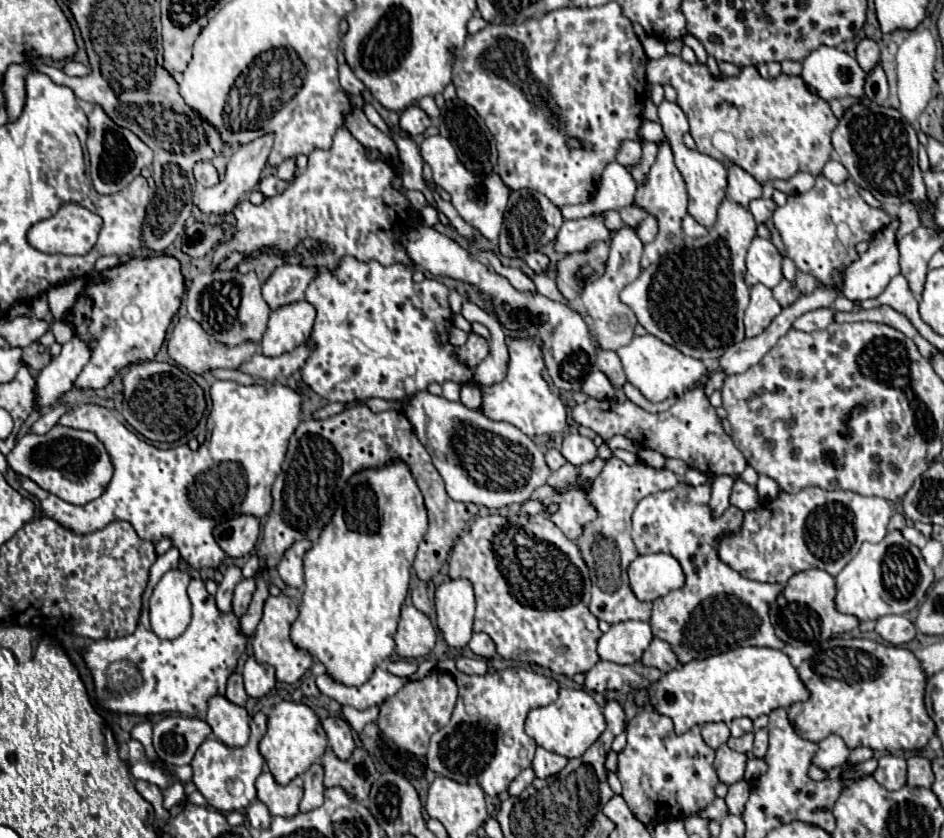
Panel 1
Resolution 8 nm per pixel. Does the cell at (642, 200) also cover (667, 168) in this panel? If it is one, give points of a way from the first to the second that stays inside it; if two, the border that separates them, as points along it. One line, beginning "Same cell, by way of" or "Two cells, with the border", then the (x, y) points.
Same cell, by way of (653, 205)

